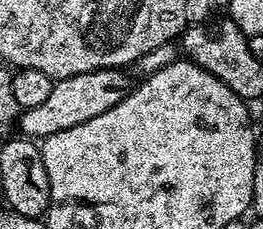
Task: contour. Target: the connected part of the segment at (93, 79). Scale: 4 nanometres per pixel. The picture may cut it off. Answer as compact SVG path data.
M121 67L114 69L96 69L83 75L71 75L54 80L51 95L47 95L39 107L31 107L20 114L20 136L25 139L44 139L55 131L63 131L67 127L75 127L79 123L87 123L87 119L95 119L95 115L103 115L111 107L115 107L124 99L131 88L126 70Z

